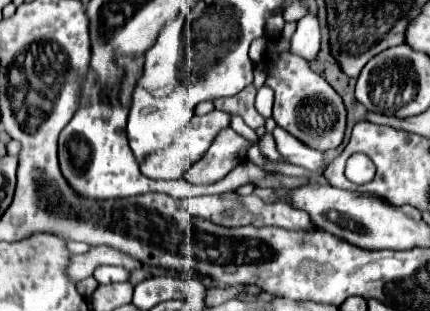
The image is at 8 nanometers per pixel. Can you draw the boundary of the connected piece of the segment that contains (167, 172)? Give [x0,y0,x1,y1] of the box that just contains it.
[139,110,231,180]

